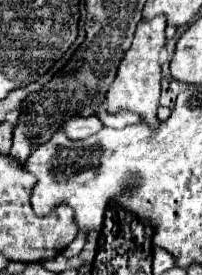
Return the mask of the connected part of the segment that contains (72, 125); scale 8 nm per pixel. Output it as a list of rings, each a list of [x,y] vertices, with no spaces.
[[[96,115],[76,117],[76,119],[66,121],[66,125],[62,125],[62,129],[64,129],[68,139],[86,139],[86,137],[98,133],[102,127],[104,125],[102,125],[102,121]]]

